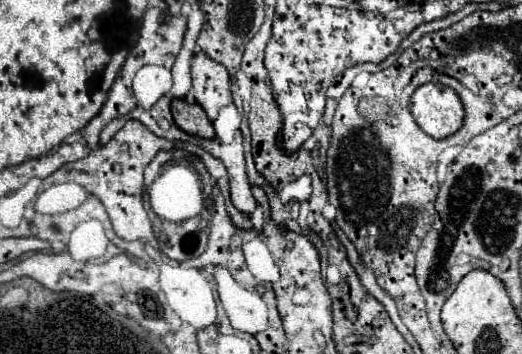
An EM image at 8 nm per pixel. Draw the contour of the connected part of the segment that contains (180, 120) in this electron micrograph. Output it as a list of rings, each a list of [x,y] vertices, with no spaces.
[[[174,99],[172,115],[174,115],[174,123],[186,133],[204,139],[214,139],[214,127],[206,117],[206,111],[198,103],[186,103],[184,99]]]

